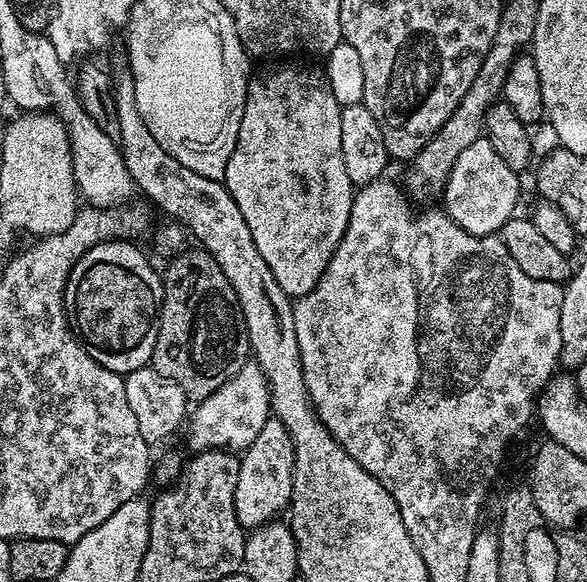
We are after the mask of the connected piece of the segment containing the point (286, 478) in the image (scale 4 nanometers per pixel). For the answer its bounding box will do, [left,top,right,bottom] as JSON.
[234,416,294,532]

